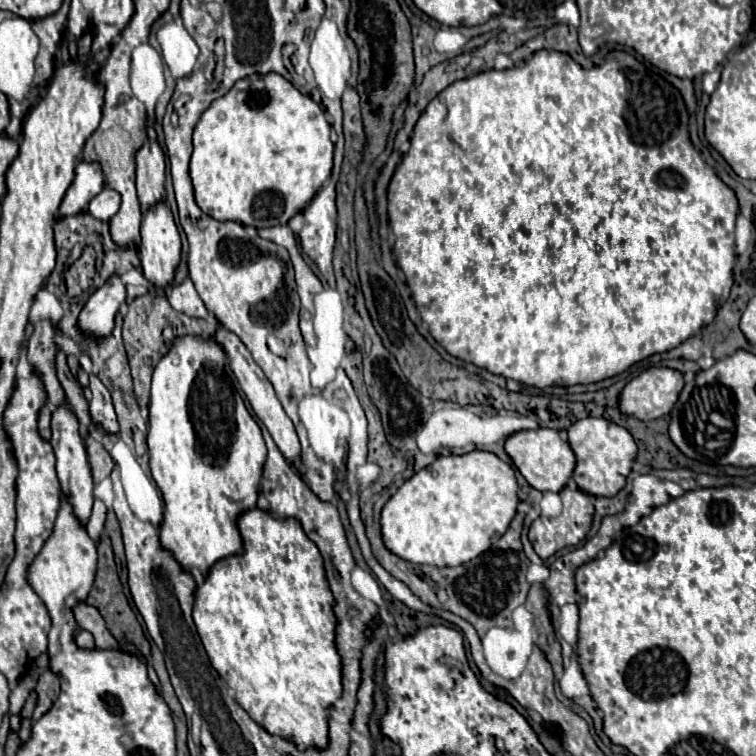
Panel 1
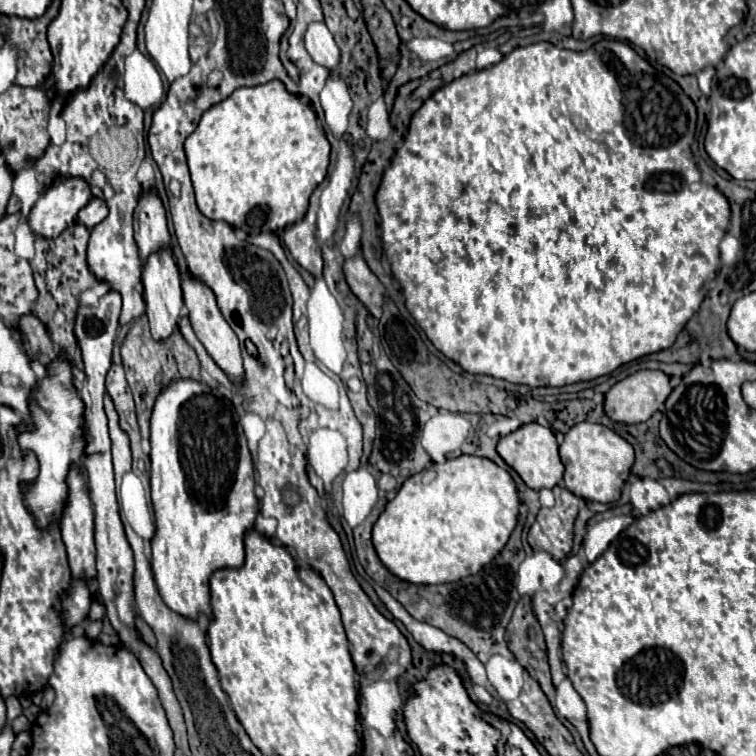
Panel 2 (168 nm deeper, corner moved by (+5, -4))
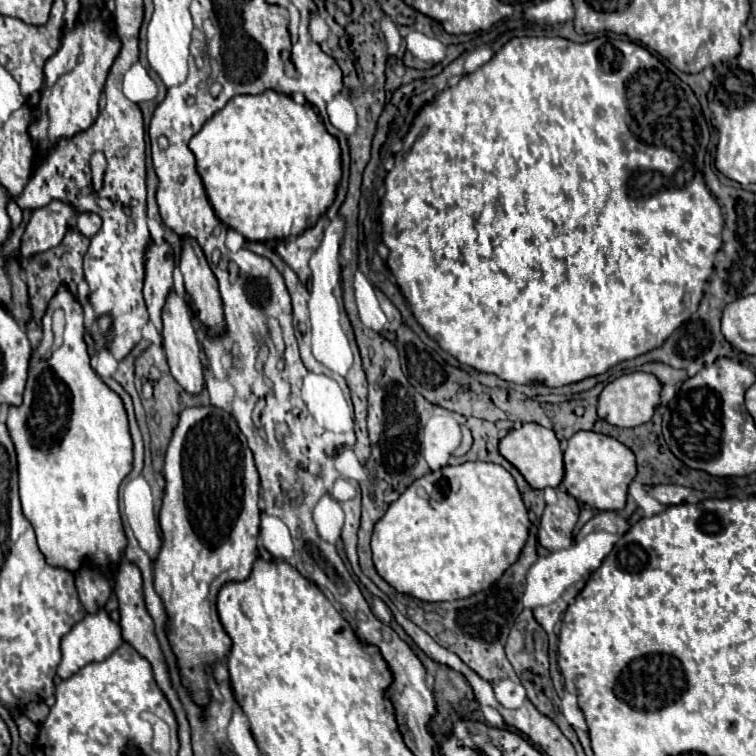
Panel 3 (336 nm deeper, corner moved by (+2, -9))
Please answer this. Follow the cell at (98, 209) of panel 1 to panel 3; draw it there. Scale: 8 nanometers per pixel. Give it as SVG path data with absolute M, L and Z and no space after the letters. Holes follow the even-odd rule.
M82 212L76 216L76 228L88 238L92 238L100 230L100 226L102 226L102 218L94 212Z

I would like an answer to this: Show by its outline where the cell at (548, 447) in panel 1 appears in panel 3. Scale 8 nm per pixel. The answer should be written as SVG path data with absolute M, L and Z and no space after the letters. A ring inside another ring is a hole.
M522 424L518 430L508 432L500 440L500 454L526 478L526 482L536 488L558 488L558 484L564 478L564 458L562 458L562 448L558 438L554 436L552 430L540 426L540 424Z

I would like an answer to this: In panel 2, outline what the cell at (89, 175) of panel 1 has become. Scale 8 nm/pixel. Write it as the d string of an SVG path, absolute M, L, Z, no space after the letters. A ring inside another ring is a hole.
M61 179L53 183L33 205L27 223L45 239L59 237L77 219L77 213L89 203L91 191L83 179Z

